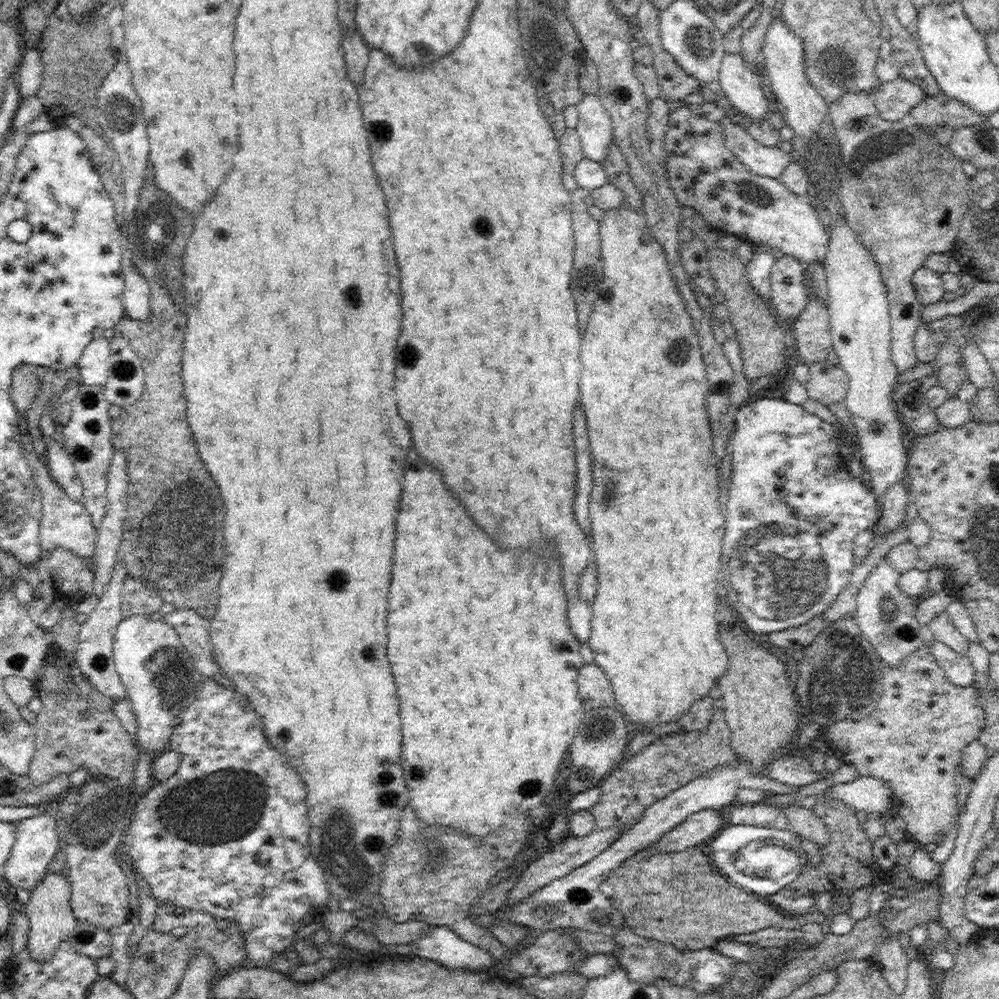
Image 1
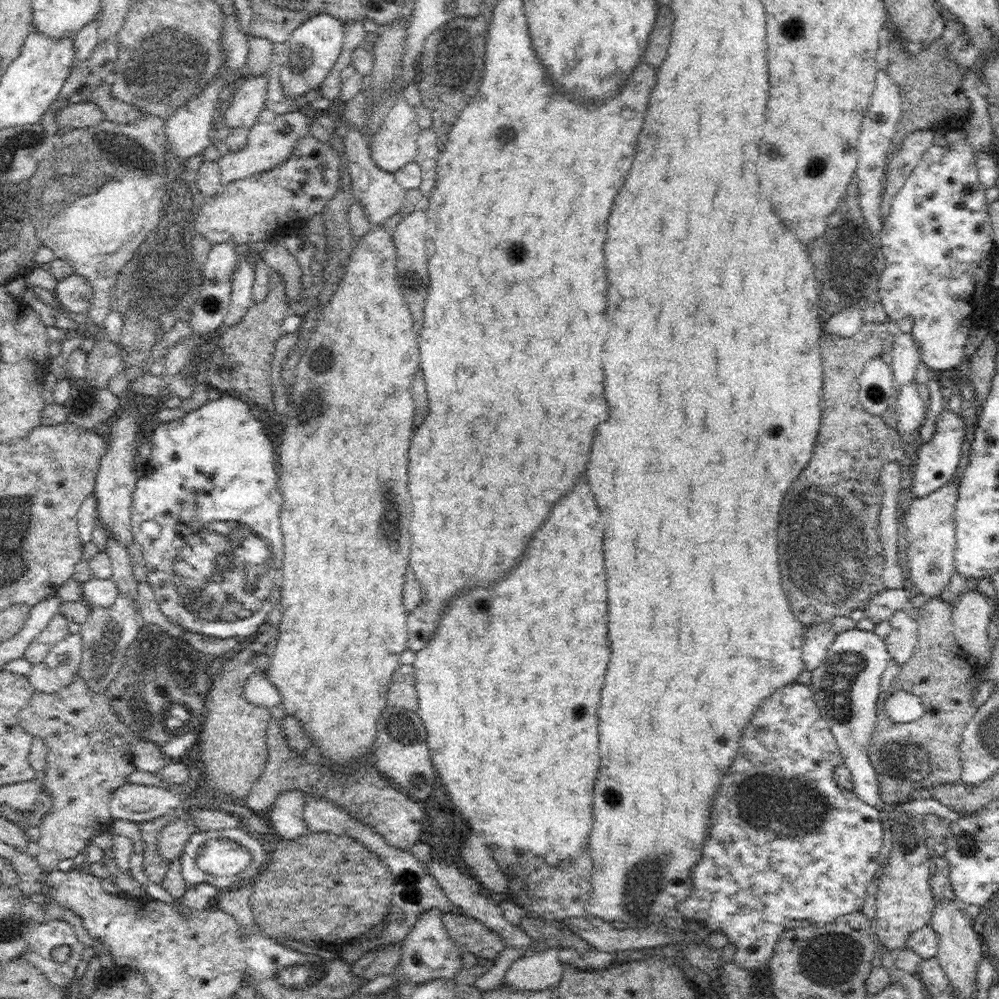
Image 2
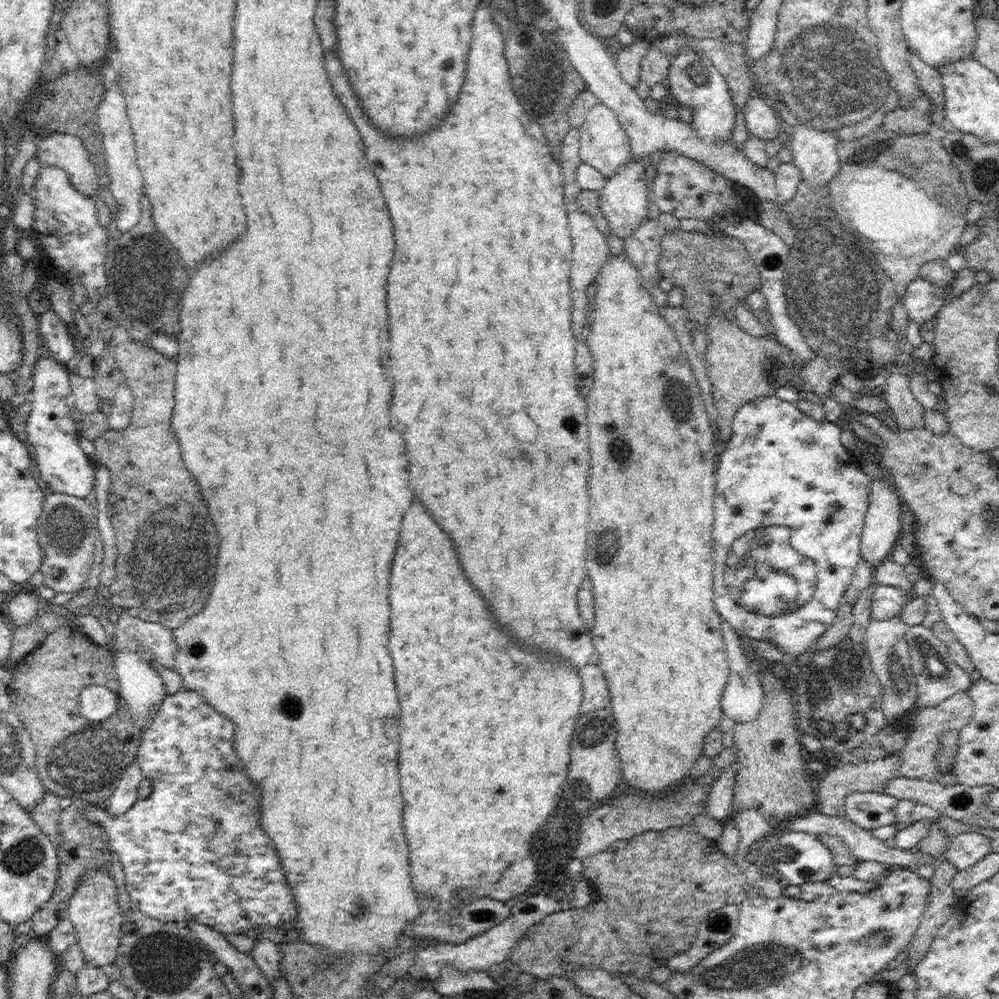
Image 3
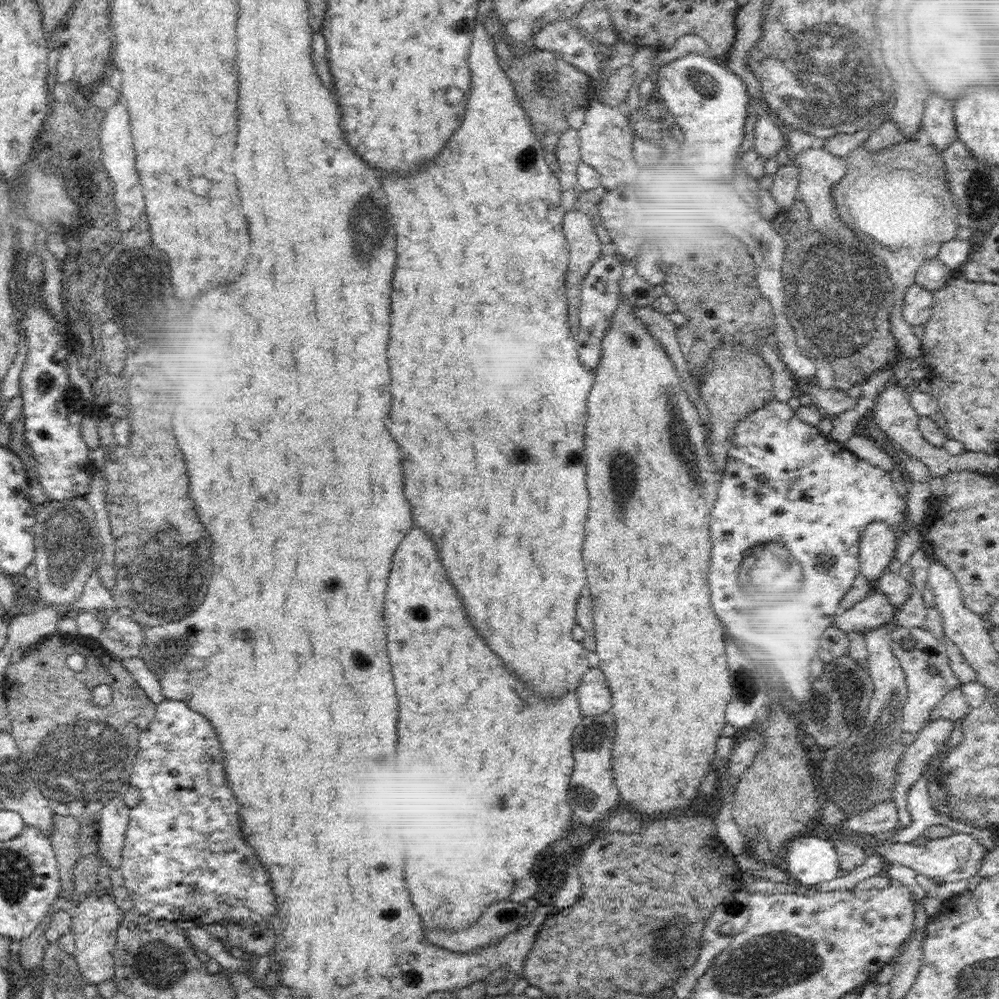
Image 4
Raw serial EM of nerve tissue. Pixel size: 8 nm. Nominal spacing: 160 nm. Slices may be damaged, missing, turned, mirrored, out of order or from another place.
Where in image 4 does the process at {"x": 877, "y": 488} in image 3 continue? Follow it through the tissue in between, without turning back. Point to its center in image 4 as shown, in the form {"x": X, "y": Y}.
{"x": 878, "y": 545}

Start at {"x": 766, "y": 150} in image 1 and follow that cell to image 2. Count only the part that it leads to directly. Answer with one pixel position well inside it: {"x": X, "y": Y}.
{"x": 268, "y": 144}

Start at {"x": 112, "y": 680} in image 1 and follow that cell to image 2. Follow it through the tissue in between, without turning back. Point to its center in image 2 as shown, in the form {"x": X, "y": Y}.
{"x": 901, "y": 641}

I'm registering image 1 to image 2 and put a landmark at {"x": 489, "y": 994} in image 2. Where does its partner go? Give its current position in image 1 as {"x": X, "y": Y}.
{"x": 509, "y": 994}

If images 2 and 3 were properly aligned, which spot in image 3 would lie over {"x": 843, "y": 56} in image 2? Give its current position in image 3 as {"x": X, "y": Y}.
{"x": 155, "y": 56}

